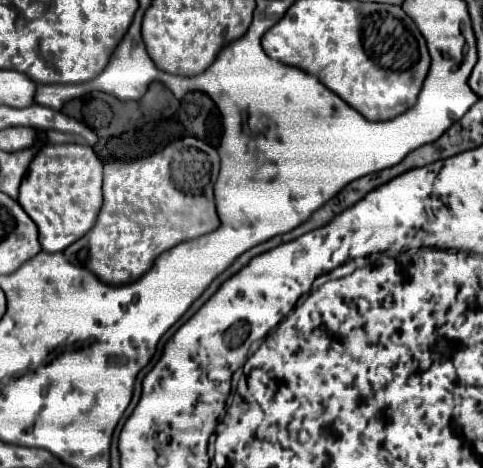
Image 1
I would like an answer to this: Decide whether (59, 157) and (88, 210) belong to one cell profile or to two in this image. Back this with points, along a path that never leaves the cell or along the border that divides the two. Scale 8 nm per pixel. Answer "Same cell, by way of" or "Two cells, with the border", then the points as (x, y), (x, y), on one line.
Same cell, by way of (77, 186)

